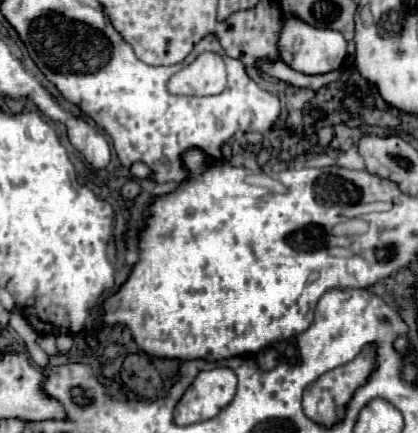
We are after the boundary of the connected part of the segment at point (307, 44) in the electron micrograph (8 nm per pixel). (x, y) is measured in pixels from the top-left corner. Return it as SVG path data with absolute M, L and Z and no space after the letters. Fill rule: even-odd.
M285 18L285 26L279 38L281 60L293 70L303 74L325 74L341 68L347 60L347 42L341 32L329 28L311 28L299 18Z

